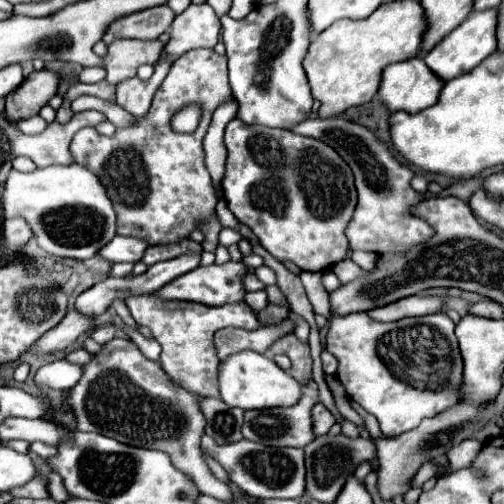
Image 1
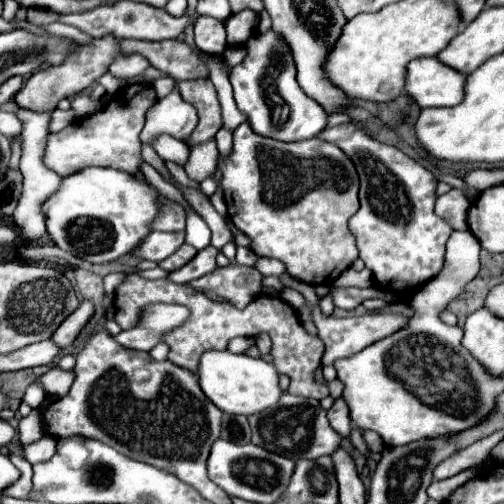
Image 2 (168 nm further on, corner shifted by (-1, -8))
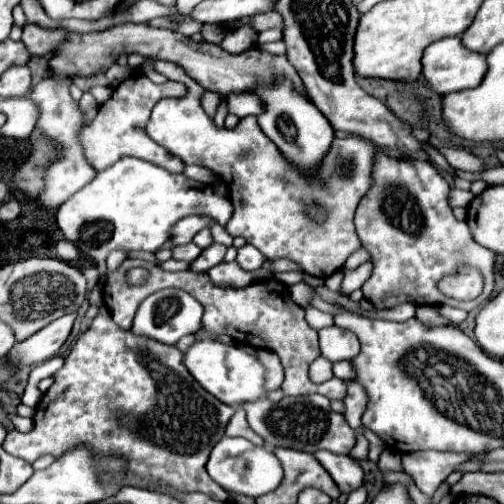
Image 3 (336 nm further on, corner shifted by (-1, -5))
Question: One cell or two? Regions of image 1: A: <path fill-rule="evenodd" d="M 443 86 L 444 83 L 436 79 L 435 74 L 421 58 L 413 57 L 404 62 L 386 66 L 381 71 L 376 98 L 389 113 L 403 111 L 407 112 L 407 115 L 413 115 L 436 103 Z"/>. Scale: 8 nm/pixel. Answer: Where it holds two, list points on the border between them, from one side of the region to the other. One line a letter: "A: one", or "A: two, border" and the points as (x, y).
A: one

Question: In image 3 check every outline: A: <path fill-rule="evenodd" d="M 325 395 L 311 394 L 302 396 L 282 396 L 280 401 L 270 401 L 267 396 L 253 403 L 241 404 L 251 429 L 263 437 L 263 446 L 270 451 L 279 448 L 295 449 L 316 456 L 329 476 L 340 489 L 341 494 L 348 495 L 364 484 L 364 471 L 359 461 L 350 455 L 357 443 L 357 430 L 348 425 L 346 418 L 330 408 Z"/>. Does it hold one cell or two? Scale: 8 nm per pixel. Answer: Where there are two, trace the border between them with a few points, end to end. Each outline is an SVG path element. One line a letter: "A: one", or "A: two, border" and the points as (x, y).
A: two, border (313, 454), (317, 450), (325, 449), (347, 455)

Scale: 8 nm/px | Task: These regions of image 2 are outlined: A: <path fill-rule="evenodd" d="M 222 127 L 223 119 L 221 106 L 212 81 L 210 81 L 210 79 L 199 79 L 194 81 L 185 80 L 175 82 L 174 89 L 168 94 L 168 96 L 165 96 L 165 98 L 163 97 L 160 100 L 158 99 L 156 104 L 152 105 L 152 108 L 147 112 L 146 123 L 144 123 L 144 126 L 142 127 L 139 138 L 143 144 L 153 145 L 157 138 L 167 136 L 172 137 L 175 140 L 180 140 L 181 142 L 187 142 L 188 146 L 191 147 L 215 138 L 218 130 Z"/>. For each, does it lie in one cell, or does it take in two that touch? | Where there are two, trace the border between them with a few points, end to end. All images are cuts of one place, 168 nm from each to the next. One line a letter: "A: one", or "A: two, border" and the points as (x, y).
A: two, border (177, 82), (181, 97), (195, 108), (198, 116), (198, 121), (186, 141)

